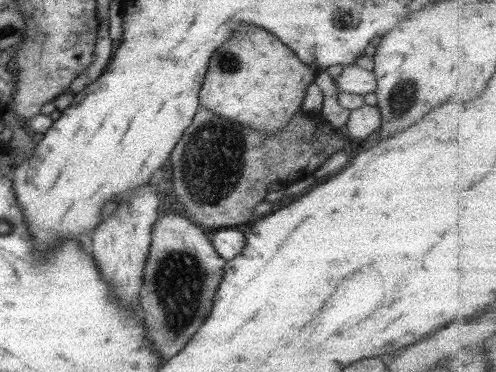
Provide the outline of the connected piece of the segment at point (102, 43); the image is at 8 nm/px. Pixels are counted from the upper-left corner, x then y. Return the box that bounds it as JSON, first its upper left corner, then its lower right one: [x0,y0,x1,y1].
[67,16,113,94]

